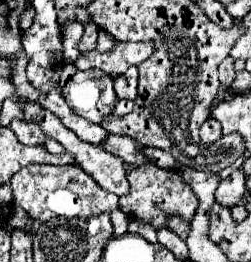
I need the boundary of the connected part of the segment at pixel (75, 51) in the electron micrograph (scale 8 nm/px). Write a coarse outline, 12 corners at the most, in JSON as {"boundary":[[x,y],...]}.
{"boundary":[[67,21],[63,31],[63,59],[75,63],[81,55],[83,25]]}

